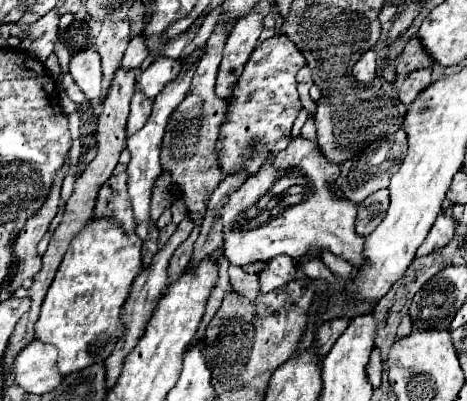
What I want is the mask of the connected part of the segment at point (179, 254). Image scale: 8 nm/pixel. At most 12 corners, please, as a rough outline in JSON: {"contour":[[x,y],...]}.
{"contour":[[195,225],[189,237],[169,260],[169,282],[190,265],[200,234]]}

